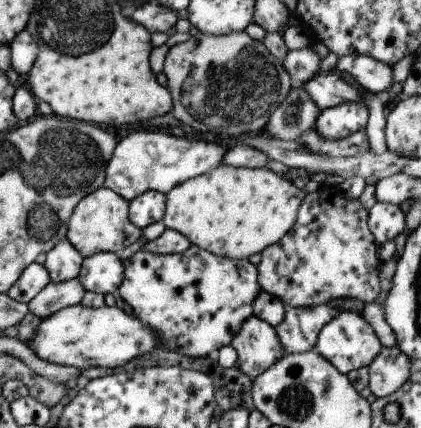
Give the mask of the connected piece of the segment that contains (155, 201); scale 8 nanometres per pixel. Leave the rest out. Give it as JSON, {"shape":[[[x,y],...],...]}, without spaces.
{"shape":[[[147,191],[128,202],[128,219],[137,228],[145,228],[152,222],[162,220],[166,196],[157,191]]]}

